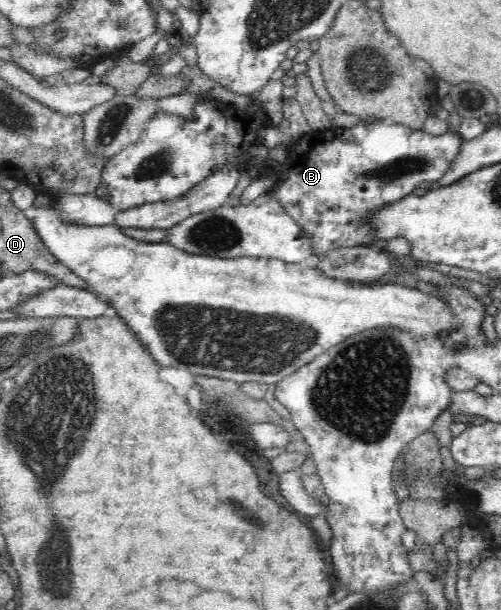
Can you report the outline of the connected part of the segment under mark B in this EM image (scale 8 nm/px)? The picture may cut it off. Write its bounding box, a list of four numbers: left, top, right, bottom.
[254,121,464,257]

